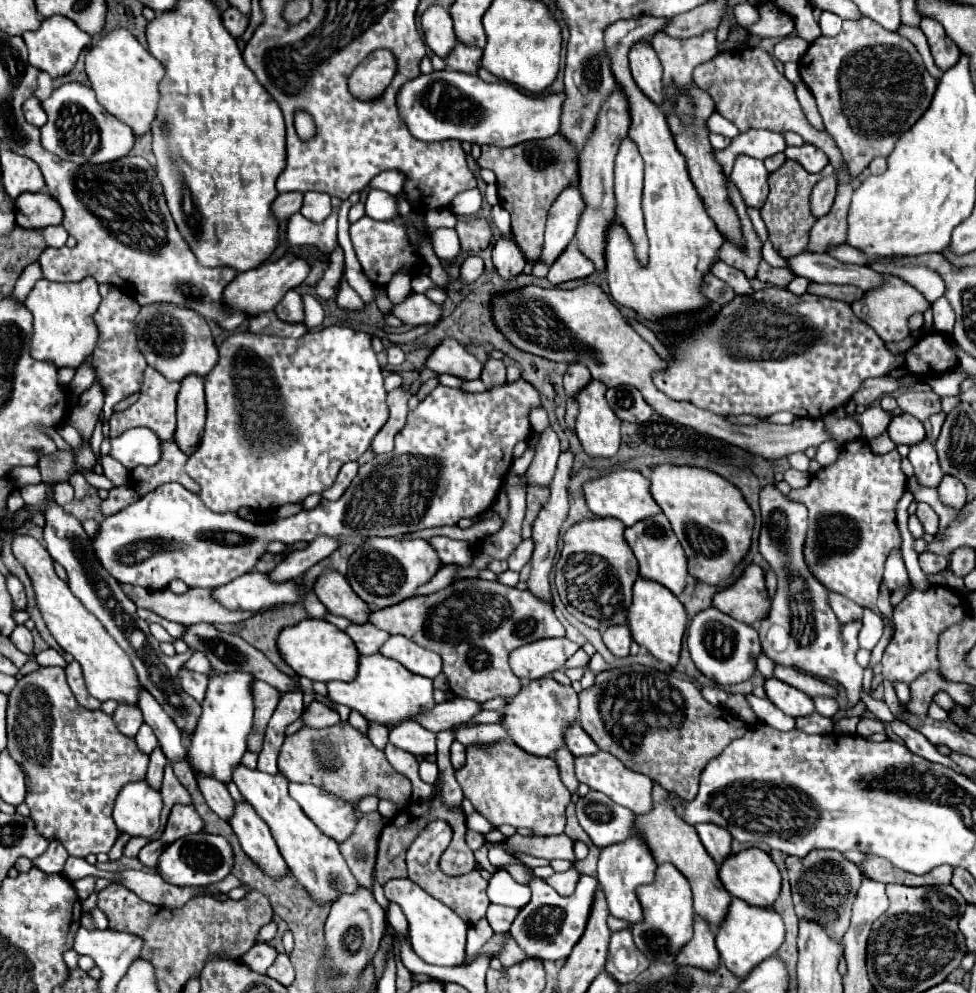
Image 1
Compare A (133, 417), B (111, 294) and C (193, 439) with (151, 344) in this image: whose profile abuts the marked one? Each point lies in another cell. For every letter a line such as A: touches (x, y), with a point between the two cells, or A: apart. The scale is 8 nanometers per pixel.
A: touches (162, 374)
B: touches (136, 338)
C: touches (191, 373)

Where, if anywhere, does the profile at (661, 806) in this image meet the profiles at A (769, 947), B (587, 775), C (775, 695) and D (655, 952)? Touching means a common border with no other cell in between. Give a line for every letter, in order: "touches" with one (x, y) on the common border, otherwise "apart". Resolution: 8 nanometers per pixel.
A: touches (725, 913)
B: touches (652, 802)
C: apart
D: touches (685, 878)

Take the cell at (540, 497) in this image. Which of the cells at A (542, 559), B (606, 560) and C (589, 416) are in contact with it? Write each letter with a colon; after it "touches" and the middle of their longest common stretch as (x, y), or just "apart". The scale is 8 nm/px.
A: touches (540, 510)
B: apart
C: apart

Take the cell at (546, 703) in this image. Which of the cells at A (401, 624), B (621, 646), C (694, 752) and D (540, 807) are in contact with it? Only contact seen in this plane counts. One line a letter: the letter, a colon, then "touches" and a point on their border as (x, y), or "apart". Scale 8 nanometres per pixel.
A: touches (516, 692)
B: apart
C: touches (578, 706)
D: touches (528, 752)

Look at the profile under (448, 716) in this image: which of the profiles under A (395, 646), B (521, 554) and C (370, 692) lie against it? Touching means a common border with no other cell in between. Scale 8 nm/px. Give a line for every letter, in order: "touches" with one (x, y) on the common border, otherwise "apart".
A: apart
B: apart
C: touches (422, 712)

